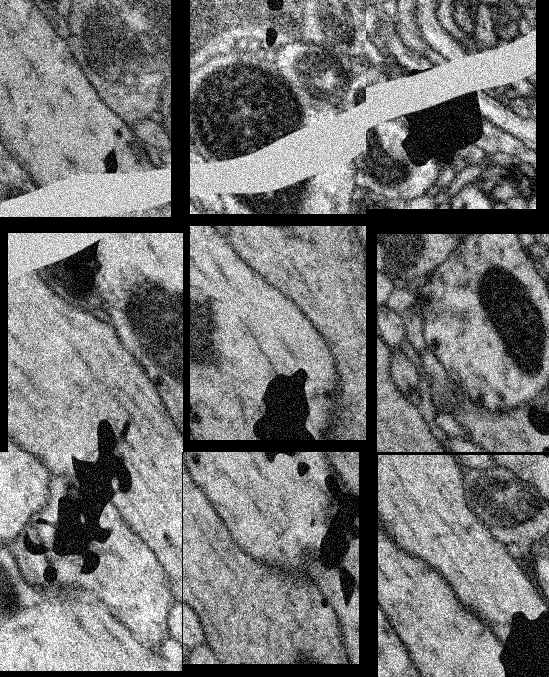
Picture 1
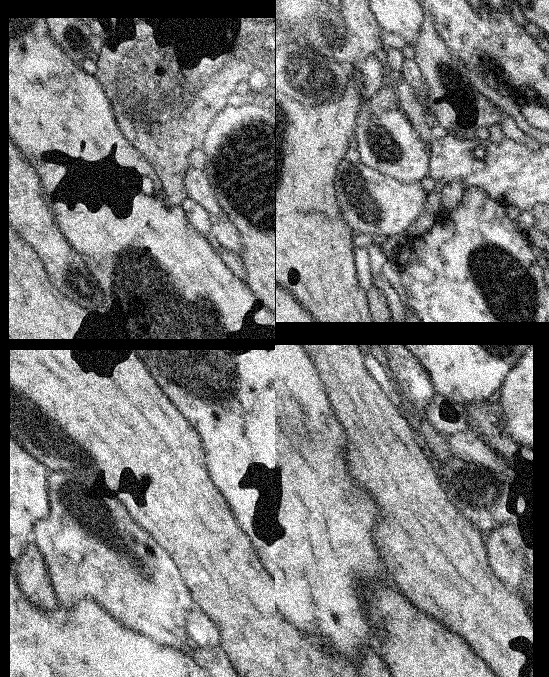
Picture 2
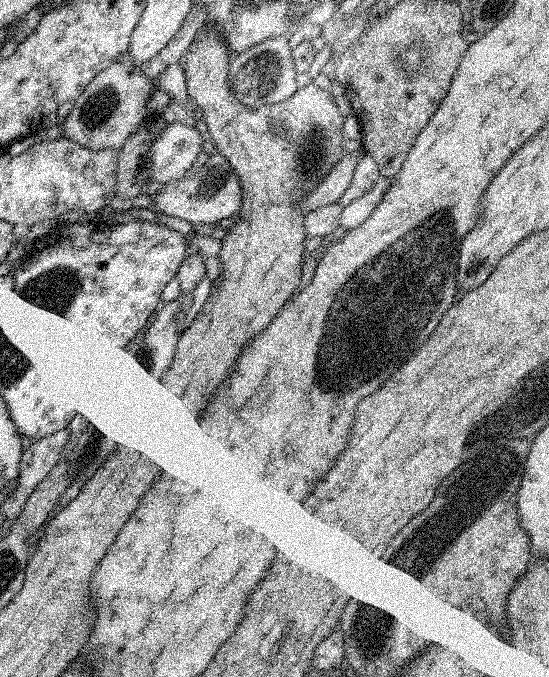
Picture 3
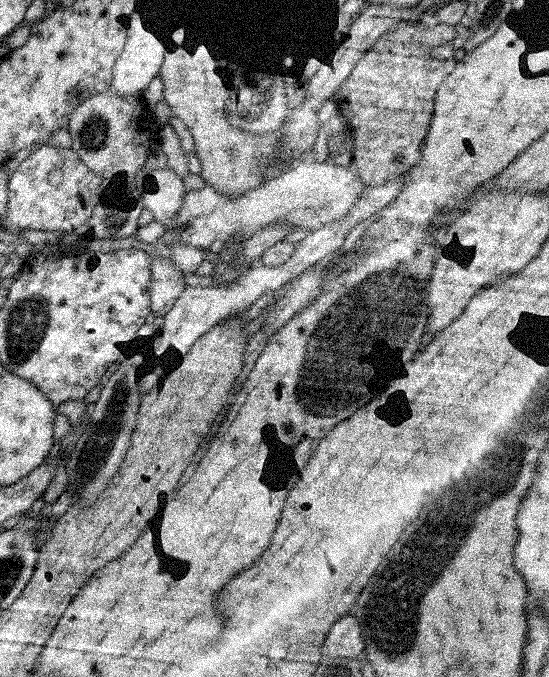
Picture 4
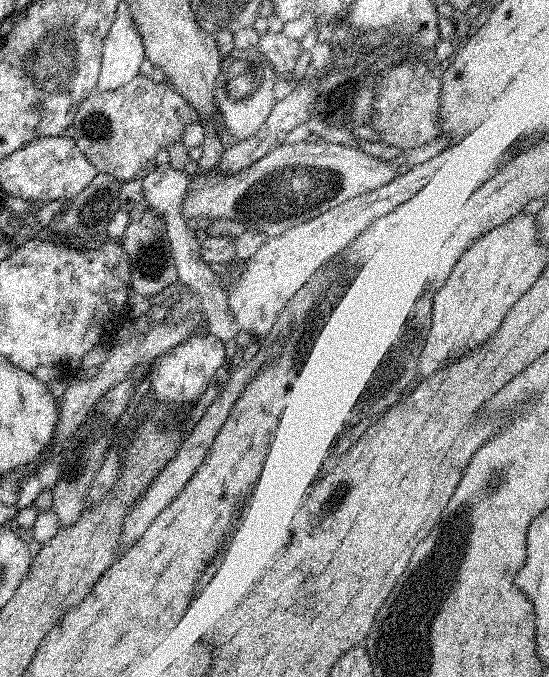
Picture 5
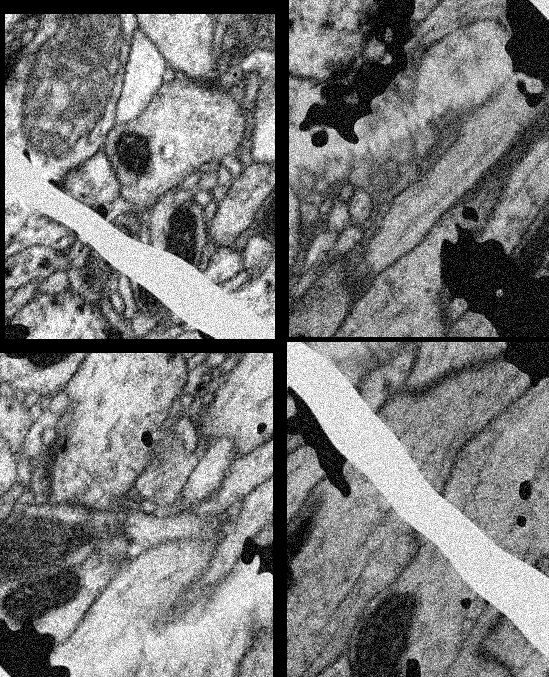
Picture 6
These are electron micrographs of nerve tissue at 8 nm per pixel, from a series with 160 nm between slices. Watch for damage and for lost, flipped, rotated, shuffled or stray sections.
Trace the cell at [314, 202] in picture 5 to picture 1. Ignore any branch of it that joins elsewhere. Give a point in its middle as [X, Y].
[413, 250]

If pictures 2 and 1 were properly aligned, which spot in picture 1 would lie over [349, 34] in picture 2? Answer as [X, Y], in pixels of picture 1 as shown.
[349, 26]

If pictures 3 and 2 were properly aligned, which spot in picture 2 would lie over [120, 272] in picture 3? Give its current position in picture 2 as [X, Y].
[440, 271]

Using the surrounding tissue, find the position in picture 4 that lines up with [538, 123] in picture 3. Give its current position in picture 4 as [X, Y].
[521, 145]

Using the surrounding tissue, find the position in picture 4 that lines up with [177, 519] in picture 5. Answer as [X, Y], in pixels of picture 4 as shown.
[178, 532]

